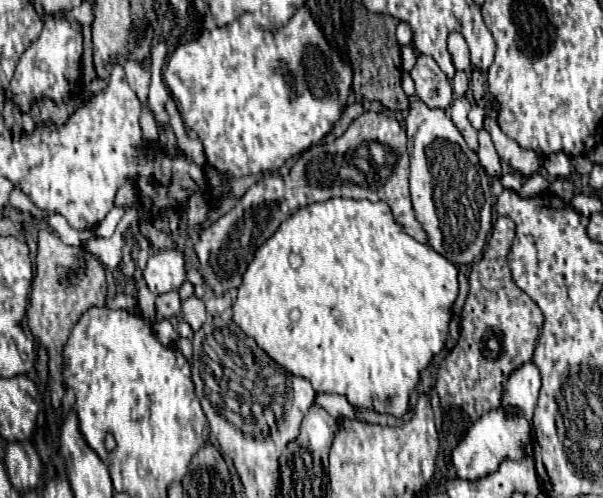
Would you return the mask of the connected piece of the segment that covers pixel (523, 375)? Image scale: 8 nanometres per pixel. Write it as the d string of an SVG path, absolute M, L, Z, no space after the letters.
M532 361L524 363L506 379L502 407L518 407L522 409L526 419L532 419L534 405L538 401L538 391L540 391L540 371L536 369L536 365L532 365Z

